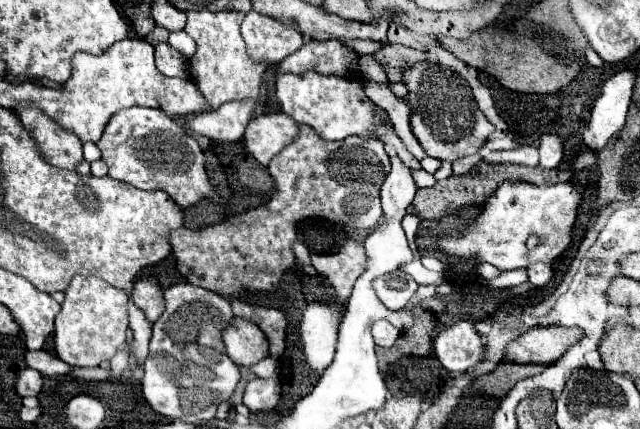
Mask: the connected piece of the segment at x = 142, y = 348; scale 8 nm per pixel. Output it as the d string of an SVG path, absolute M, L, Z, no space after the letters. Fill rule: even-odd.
M132 300L128 302L128 320L129 327L133 332L133 342L130 344L130 348L134 352L132 356L136 358L138 364L142 364L146 354L148 354L148 342L150 342L150 336L152 336L152 324L144 318L142 310L136 308Z

